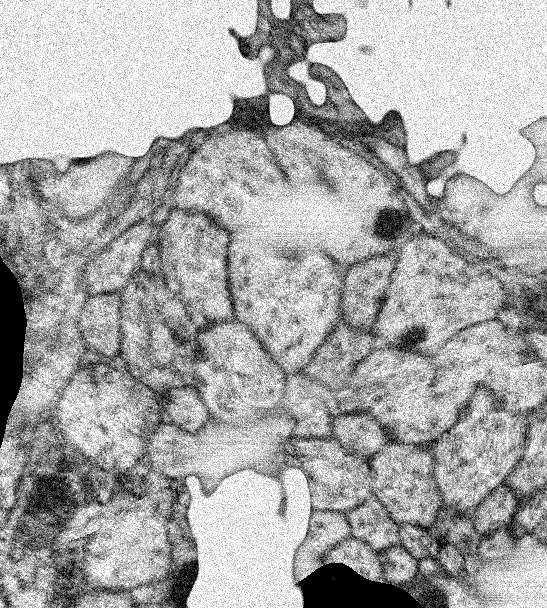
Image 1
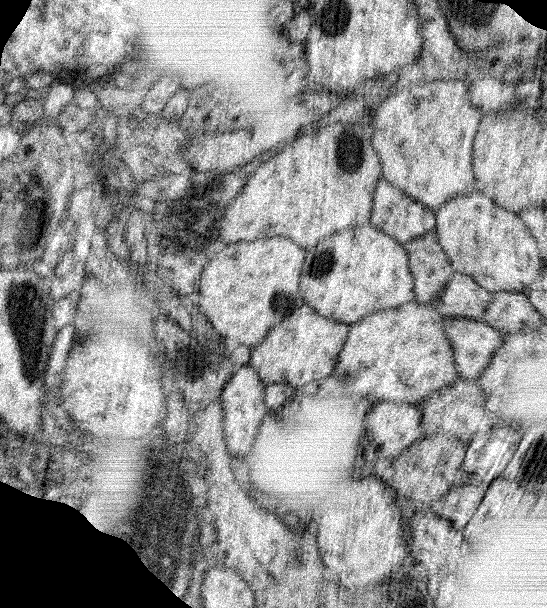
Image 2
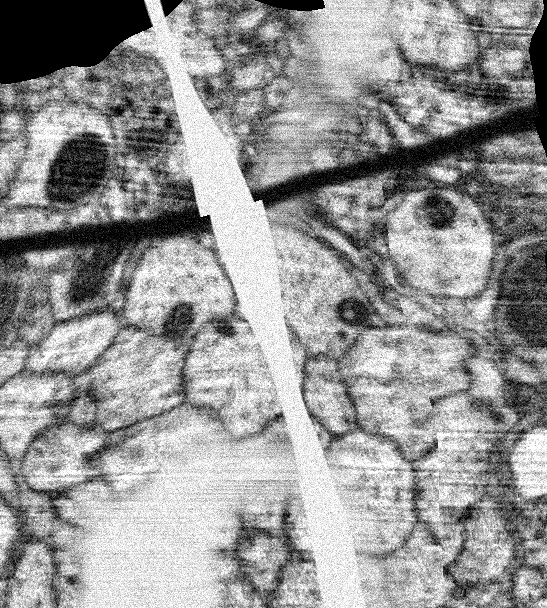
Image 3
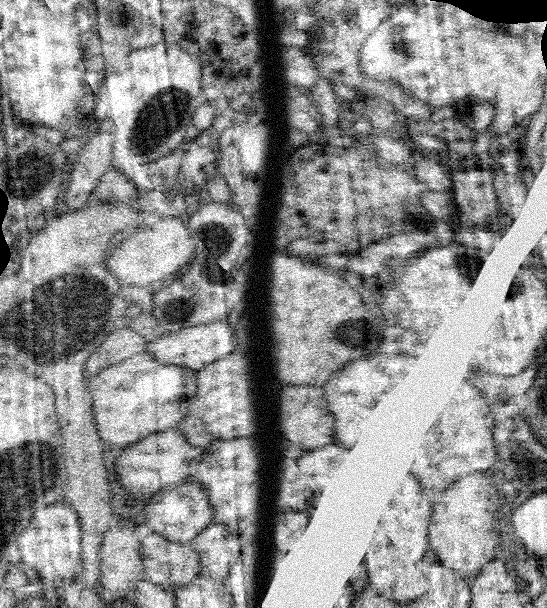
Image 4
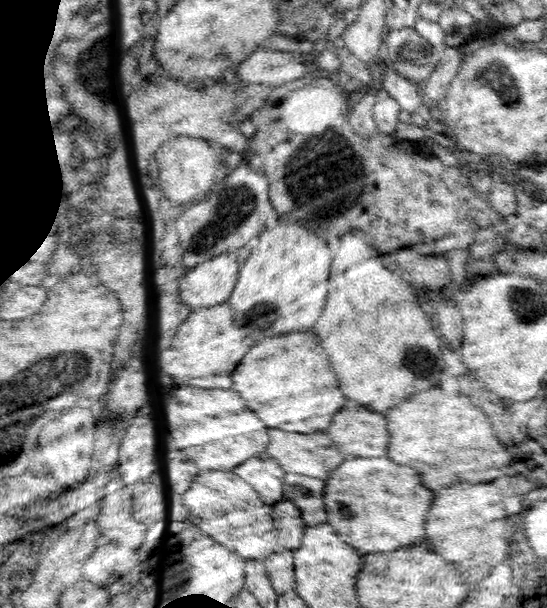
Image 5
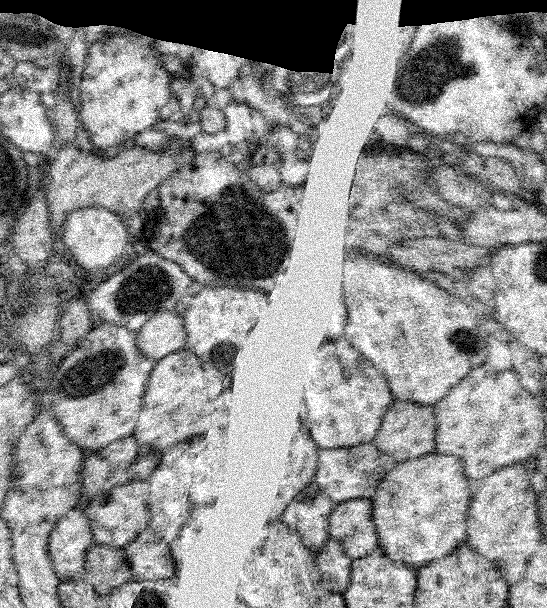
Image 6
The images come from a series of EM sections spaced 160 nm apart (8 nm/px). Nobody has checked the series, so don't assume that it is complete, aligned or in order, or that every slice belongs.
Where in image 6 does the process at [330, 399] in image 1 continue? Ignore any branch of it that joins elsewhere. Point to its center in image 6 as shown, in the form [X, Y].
[351, 522]

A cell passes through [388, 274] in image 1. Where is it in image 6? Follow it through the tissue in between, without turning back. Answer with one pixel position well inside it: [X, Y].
[407, 431]

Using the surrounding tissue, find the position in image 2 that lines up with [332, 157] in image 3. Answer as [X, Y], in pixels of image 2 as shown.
[151, 97]

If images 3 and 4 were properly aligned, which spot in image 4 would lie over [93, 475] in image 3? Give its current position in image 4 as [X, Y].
[188, 482]

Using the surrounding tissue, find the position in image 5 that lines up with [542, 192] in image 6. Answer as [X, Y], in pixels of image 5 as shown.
[534, 227]

